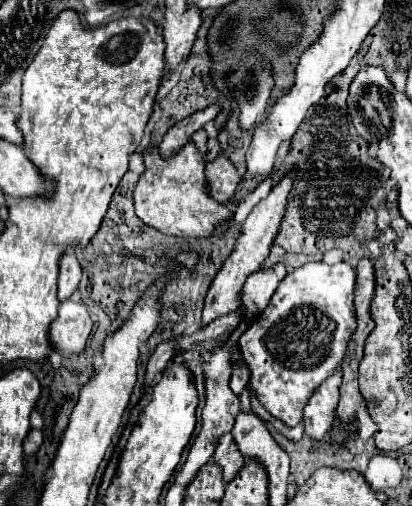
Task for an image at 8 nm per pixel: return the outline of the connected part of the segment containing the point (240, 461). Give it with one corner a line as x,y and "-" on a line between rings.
230,433
222,435
218,439
218,445
216,445
216,451
212,455
212,461
222,469
222,475
224,475
224,483
230,483
234,479
234,475
242,469
244,465
244,457
240,455
234,439

